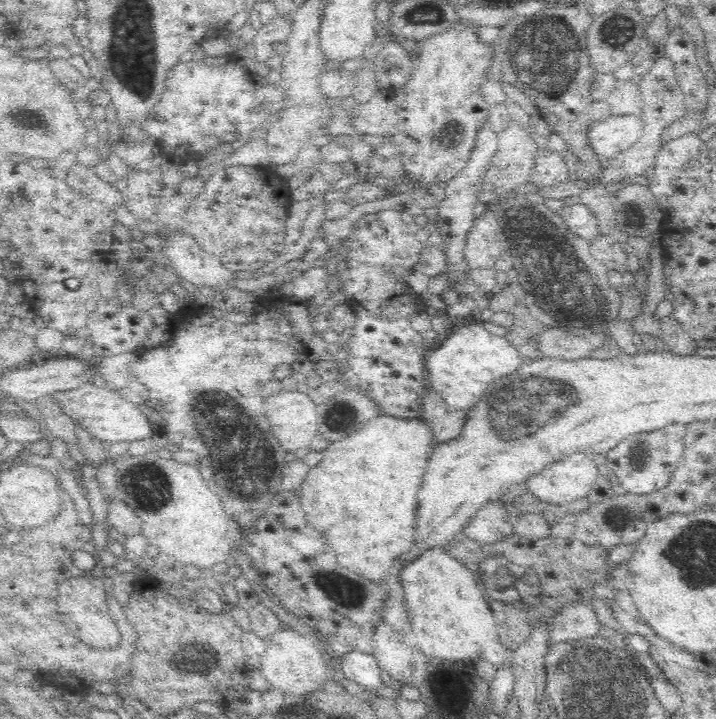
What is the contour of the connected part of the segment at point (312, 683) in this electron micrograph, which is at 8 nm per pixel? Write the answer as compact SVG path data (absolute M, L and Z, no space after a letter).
M280 629L268 640L268 650L262 658L262 674L268 678L268 682L274 688L280 688L282 692L292 692L297 695L307 695L315 690L322 689L325 683L331 679L330 668L320 653L317 640L303 631Z

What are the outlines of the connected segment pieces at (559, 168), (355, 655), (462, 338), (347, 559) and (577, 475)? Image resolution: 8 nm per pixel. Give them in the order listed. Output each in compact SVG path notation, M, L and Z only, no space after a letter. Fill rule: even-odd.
M538 150L536 162L530 175L530 184L536 186L554 186L568 180L568 170L558 152L550 150ZM544 180L544 184L542 184Z
M357 650L345 652L339 662L345 677L355 686L376 690L387 682L373 653L368 654Z
M458 324L443 343L425 354L425 372L431 390L442 394L448 406L470 410L484 396L488 386L504 376L510 376L524 364L518 348L510 344L506 335L490 334L480 324Z
M381 415L365 422L360 430L352 432L348 438L328 444L328 448L322 452L322 462L308 472L300 486L300 500L306 520L331 546L341 566L367 580L378 582L390 574L390 568L398 556L416 550L416 512L420 508L418 492L424 484L428 458L434 450L432 438L431 428L420 419Z
M572 454L532 476L528 488L534 496L544 498L546 502L574 502L587 497L598 478L598 468L590 456Z

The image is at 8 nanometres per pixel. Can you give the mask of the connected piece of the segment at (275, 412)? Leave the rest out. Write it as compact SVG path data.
M280 392L266 400L266 418L272 434L288 452L310 446L318 427L317 405L304 392Z

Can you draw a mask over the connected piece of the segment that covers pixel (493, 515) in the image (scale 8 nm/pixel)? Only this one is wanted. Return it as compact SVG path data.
M502 500L488 502L486 506L470 520L463 530L461 537L480 541L481 543L493 543L504 538L512 530L508 522L508 512Z

